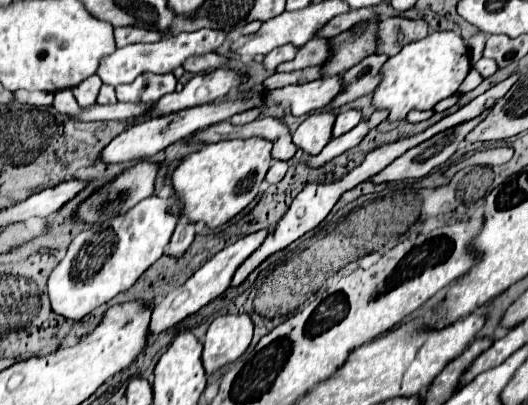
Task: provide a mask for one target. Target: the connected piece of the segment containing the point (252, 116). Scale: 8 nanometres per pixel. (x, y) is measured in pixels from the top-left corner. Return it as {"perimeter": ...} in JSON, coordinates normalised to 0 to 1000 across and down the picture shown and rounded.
{"perimeter":[[[473,267],[473,272],[462,272],[462,277],[451,277],[436,291],[439,306],[466,306],[466,301],[477,301],[492,286],[492,267]]]}

